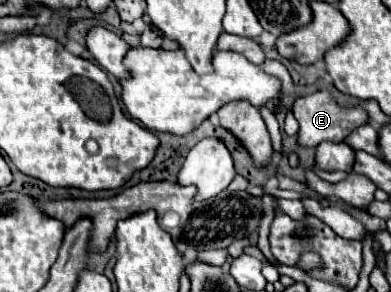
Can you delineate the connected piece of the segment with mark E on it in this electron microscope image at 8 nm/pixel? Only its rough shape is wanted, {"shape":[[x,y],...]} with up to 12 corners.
{"shape":[[328,91],[294,101],[298,145],[340,143],[368,121]]}

